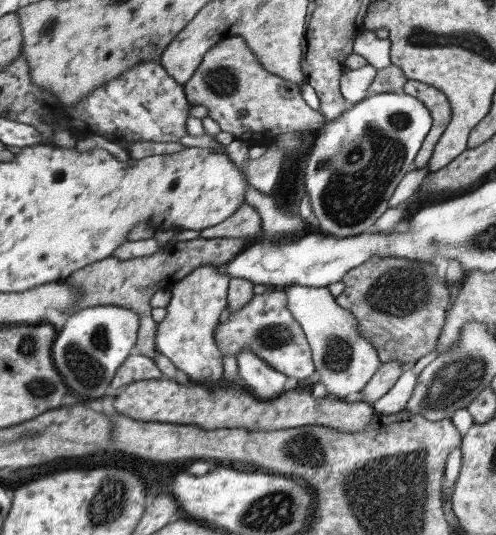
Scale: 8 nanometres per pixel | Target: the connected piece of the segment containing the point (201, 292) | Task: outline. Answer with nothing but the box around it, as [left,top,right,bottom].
[156,265,230,386]

